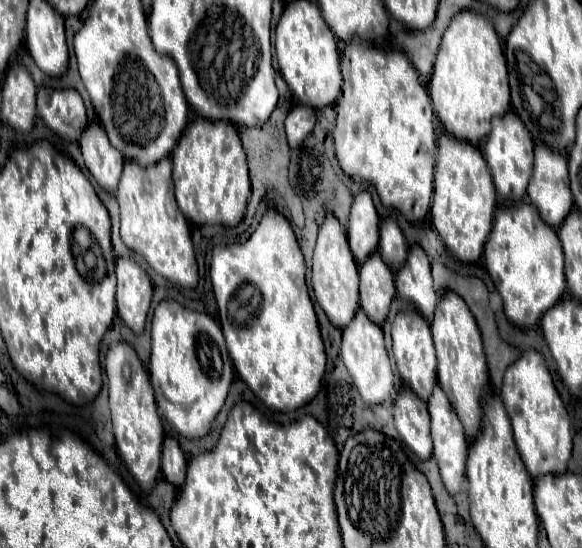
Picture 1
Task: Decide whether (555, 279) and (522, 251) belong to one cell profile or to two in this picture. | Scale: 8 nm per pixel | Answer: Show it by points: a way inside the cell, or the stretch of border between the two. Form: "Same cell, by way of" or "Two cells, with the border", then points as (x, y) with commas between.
Same cell, by way of (552, 286), (543, 266)

